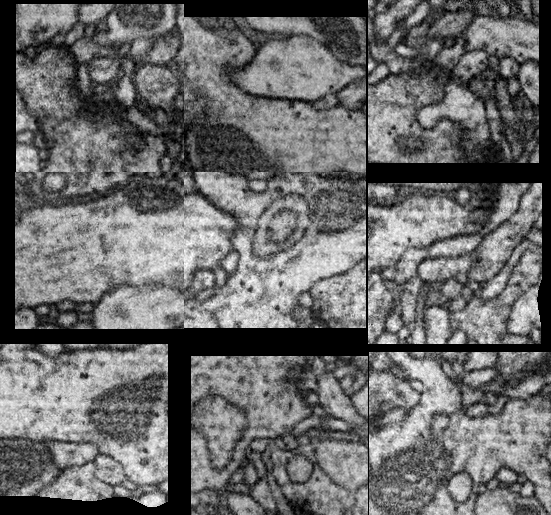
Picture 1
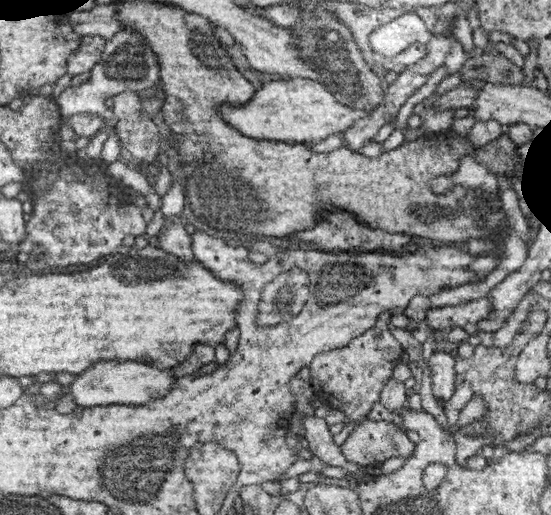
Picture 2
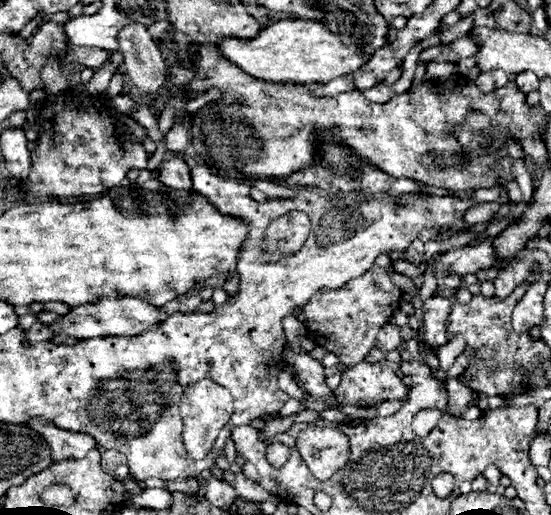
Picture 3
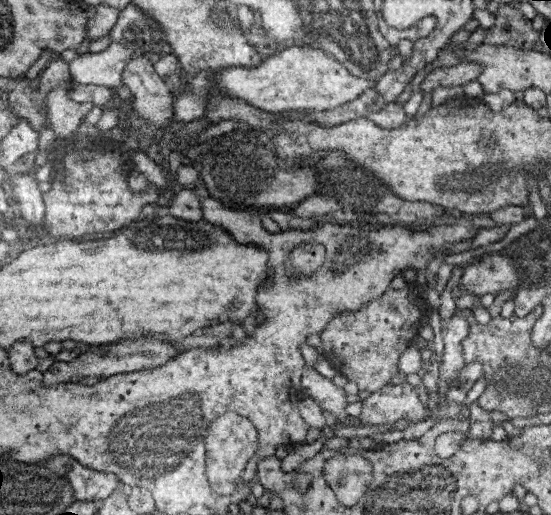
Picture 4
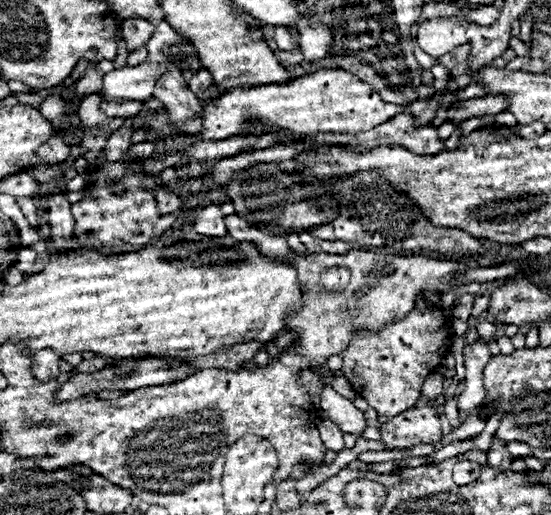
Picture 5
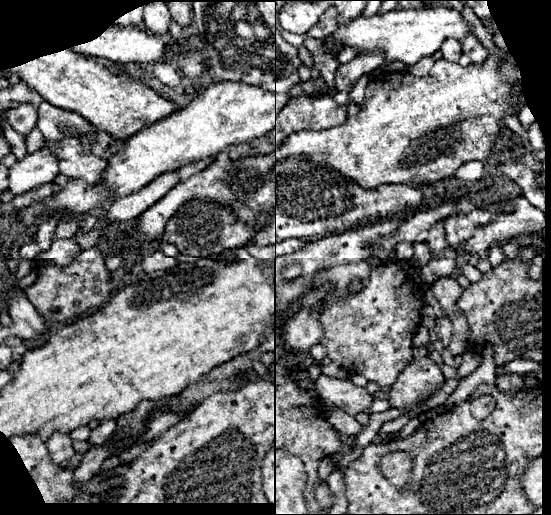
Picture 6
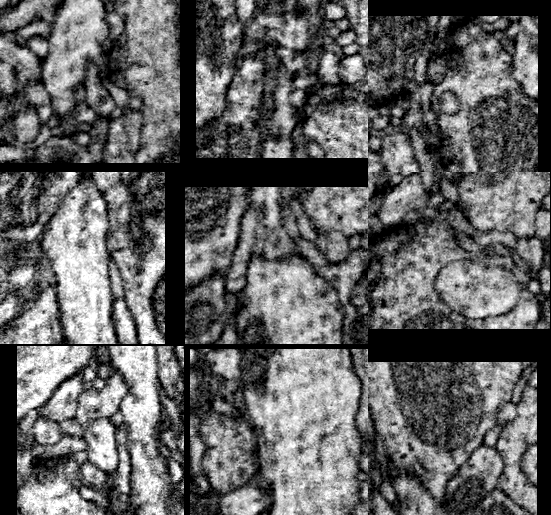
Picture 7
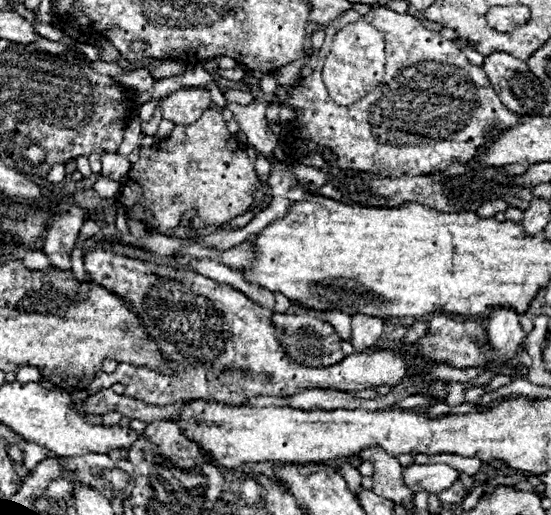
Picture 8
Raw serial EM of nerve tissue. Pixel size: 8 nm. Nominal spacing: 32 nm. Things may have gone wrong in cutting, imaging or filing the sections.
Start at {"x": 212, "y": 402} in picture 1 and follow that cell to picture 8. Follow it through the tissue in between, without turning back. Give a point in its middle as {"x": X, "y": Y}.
{"x": 355, "y": 66}

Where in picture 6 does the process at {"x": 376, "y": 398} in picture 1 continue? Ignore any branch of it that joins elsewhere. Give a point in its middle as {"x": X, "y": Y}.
{"x": 419, "y": 378}

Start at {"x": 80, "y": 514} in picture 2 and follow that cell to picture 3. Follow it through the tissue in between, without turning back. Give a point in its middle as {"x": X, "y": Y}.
{"x": 65, "y": 446}

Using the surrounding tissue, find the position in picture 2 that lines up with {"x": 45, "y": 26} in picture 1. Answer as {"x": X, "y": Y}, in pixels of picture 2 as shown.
{"x": 30, "y": 79}

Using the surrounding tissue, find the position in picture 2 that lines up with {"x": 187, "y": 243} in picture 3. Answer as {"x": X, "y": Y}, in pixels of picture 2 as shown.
{"x": 187, "y": 306}

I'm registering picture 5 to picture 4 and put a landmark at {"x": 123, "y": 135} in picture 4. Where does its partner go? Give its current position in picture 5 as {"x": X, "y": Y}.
{"x": 154, "y": 150}

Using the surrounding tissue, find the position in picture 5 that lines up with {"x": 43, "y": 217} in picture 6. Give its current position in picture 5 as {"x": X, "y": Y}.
{"x": 120, "y": 129}

